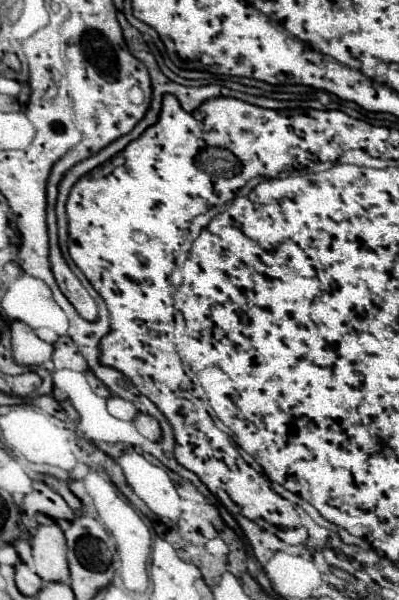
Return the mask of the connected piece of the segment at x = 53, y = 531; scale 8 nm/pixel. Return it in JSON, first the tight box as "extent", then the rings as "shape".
{"extent":[33,524,67,582],"shape":[[[57,524],[37,526],[33,538],[33,566],[43,582],[67,582],[67,546],[63,530]]]}

